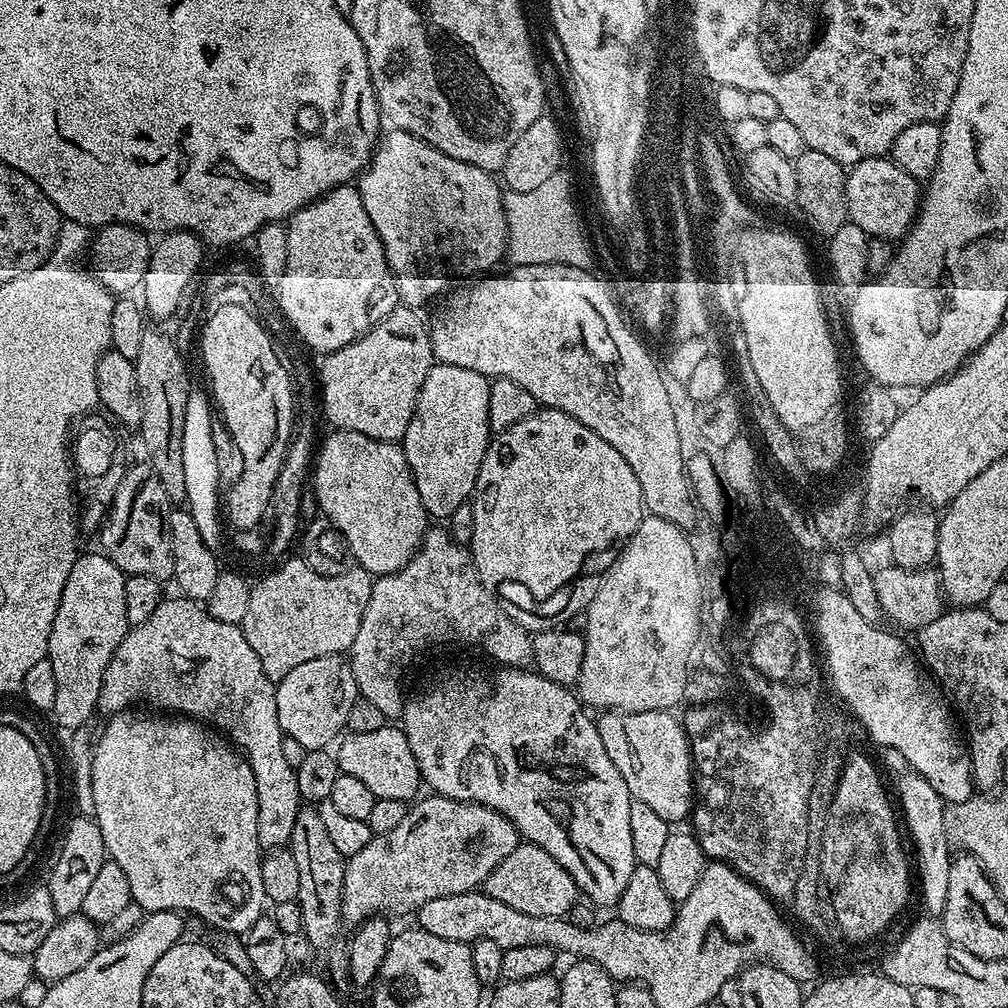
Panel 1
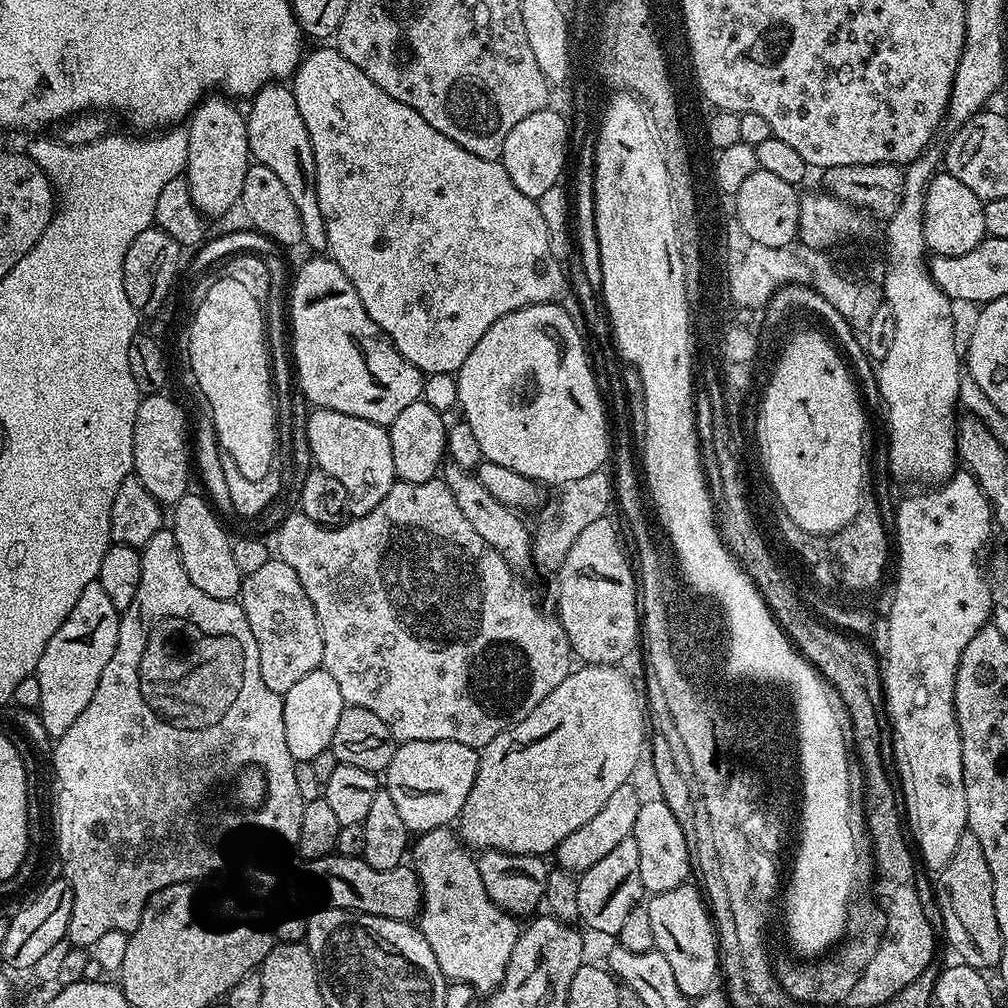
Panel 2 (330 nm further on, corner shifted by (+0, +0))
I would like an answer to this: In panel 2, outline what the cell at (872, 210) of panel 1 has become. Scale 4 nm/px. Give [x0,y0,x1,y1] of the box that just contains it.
[924,170,986,256]

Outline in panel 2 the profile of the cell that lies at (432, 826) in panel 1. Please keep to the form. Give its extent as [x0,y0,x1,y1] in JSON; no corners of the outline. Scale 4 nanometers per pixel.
[458,664,646,856]

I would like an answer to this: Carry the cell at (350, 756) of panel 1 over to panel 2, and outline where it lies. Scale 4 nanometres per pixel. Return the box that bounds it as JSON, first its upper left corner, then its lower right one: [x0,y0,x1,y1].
[386,740,479,834]

